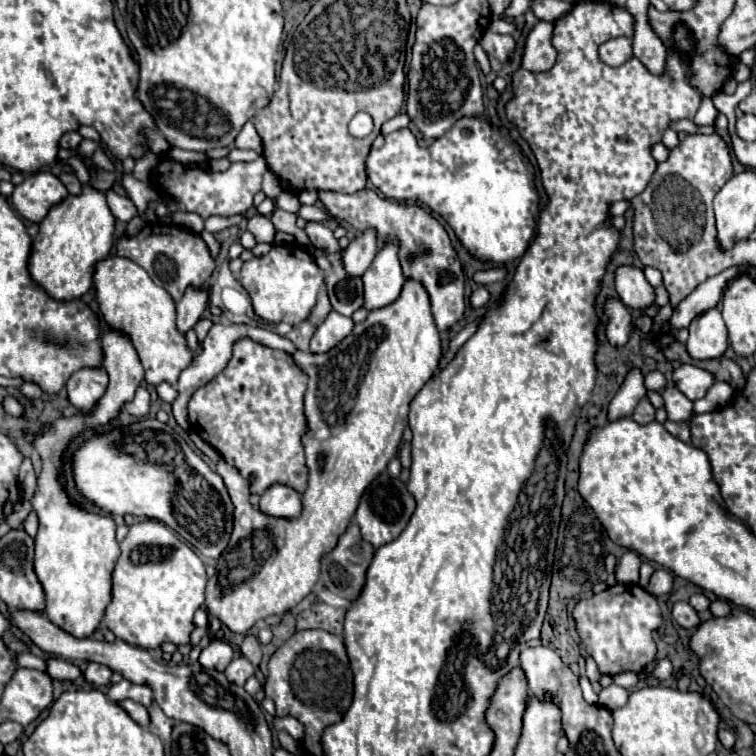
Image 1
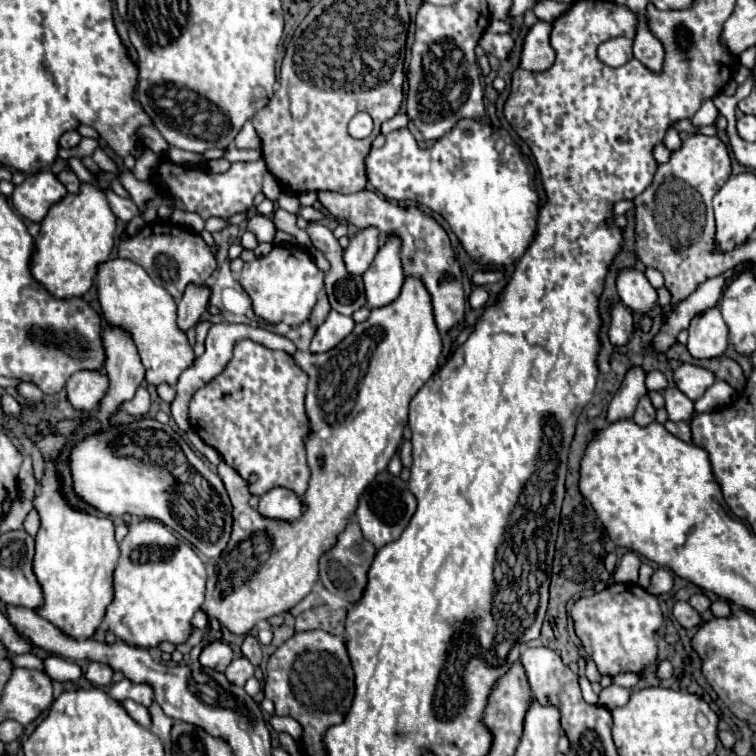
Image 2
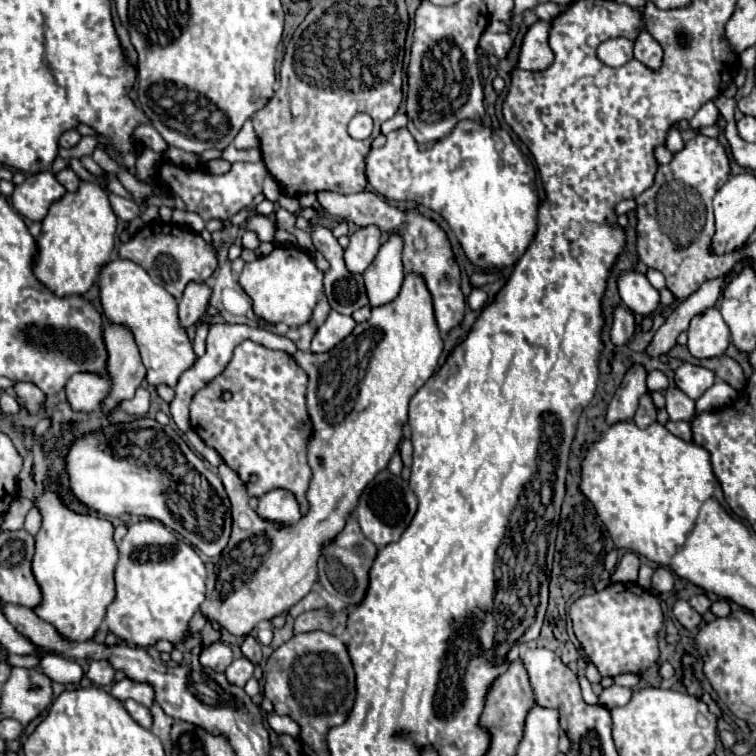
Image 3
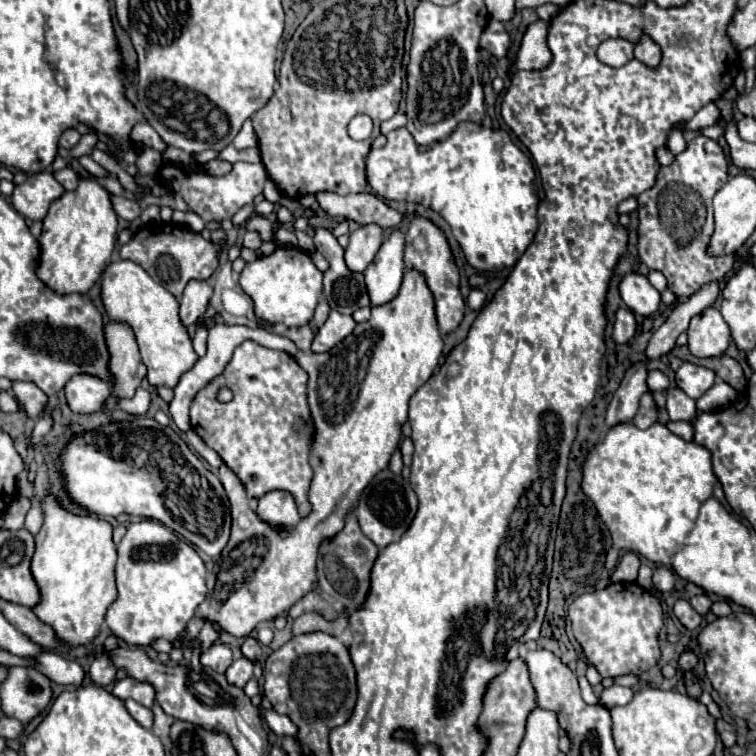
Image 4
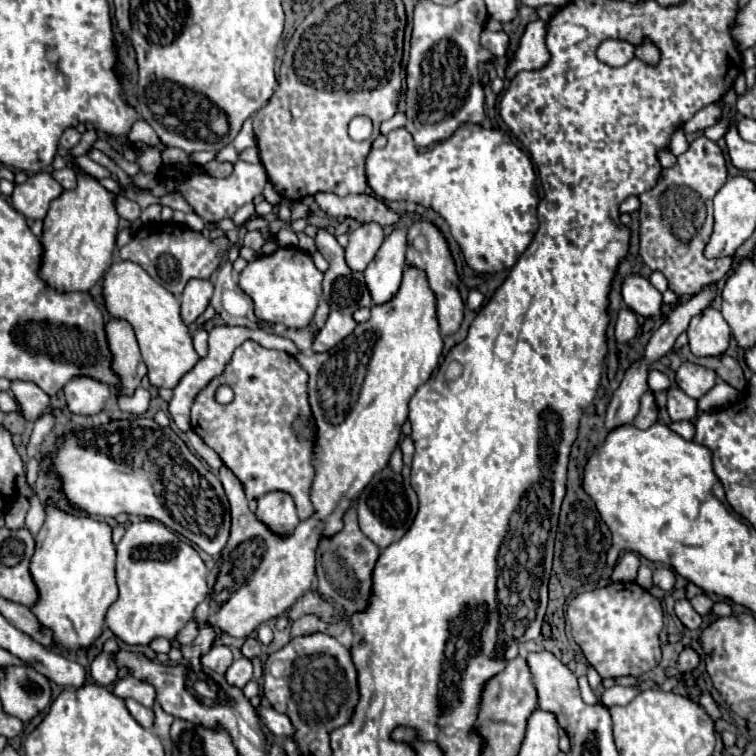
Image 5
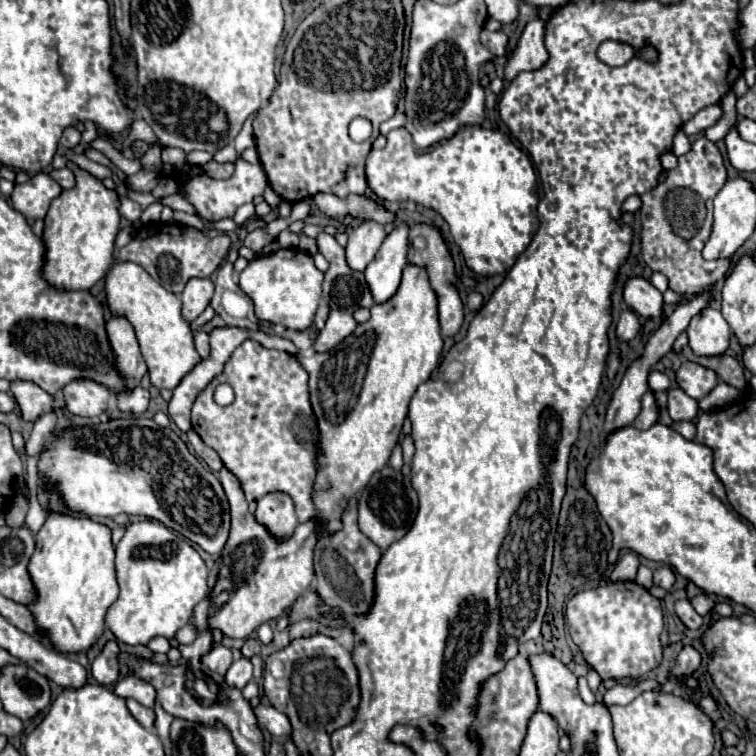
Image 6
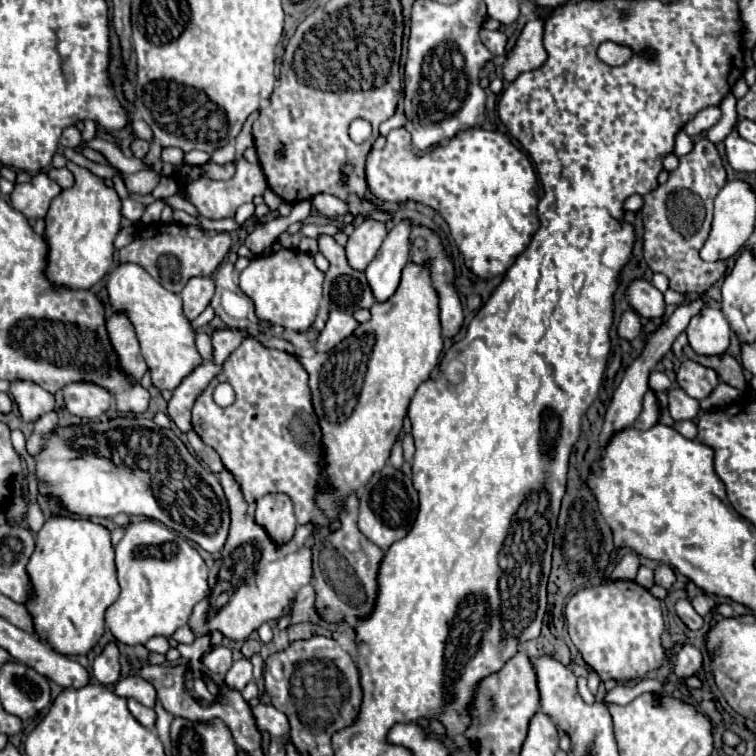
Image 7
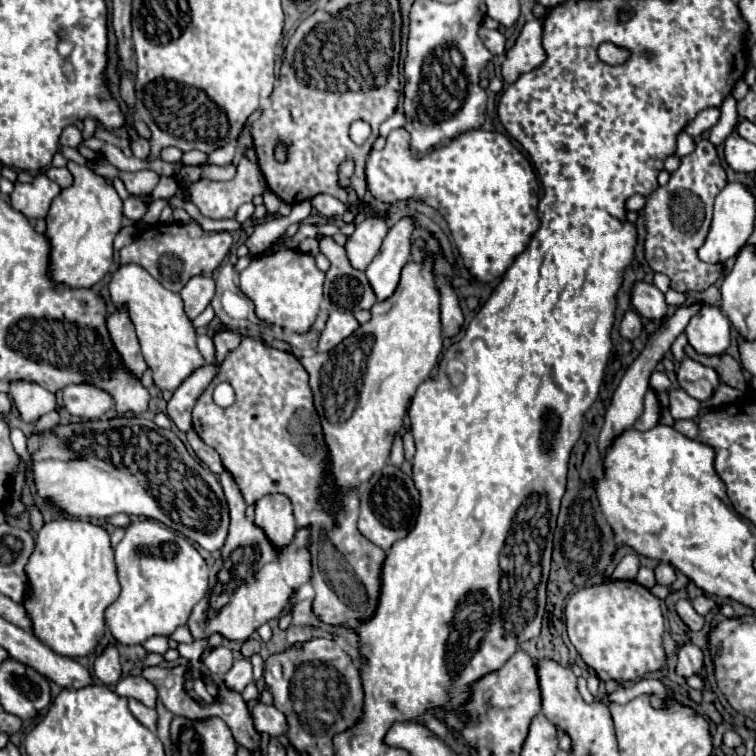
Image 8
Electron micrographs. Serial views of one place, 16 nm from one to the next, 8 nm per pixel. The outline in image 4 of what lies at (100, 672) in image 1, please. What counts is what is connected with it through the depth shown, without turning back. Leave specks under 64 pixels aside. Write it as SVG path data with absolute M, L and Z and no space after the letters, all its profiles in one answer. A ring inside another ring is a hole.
M102 656L102 658L96 658L92 664L90 664L90 670L88 670L88 678L96 684L96 686L108 686L114 682L114 676L116 676L116 668L112 666L112 662Z

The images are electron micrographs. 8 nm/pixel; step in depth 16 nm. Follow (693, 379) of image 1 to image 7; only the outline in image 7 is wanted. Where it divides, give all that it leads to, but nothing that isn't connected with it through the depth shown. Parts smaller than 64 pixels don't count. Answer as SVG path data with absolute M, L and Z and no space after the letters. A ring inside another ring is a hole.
M684 360L676 372L676 380L688 396L702 400L716 388L718 374L712 372L712 368L704 368L702 364L696 364L692 360Z

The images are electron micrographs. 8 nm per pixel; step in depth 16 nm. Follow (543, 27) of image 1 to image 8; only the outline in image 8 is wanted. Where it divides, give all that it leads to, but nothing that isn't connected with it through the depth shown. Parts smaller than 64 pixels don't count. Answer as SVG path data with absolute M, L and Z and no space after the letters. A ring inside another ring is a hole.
M538 18L526 22L526 26L522 28L514 48L506 54L506 60L502 64L502 76L508 84L512 84L520 74L538 68L546 60L544 46L540 44L542 30L542 20Z

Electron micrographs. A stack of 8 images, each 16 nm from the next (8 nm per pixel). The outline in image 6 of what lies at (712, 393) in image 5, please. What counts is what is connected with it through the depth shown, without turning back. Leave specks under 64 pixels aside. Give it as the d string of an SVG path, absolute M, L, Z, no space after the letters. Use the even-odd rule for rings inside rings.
M720 380L720 382L708 392L708 396L704 396L704 398L698 400L698 406L700 406L700 410L708 412L708 410L714 410L714 408L728 406L728 404L736 402L738 398L740 398L740 392Z

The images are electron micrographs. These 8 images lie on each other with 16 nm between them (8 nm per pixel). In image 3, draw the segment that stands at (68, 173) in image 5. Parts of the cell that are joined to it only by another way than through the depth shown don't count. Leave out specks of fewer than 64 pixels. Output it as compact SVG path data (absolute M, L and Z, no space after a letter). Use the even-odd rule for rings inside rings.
M66 168L66 170L58 172L58 174L56 174L56 178L60 180L60 184L64 184L64 188L66 188L68 192L76 192L76 190L78 190L78 186L80 186L78 176L76 176L70 168Z

